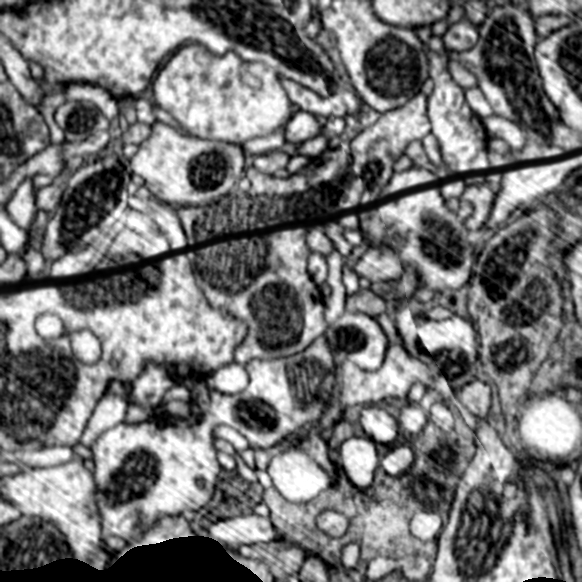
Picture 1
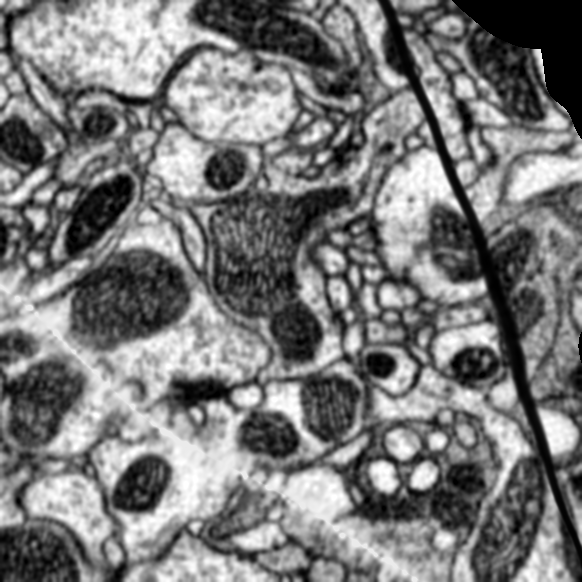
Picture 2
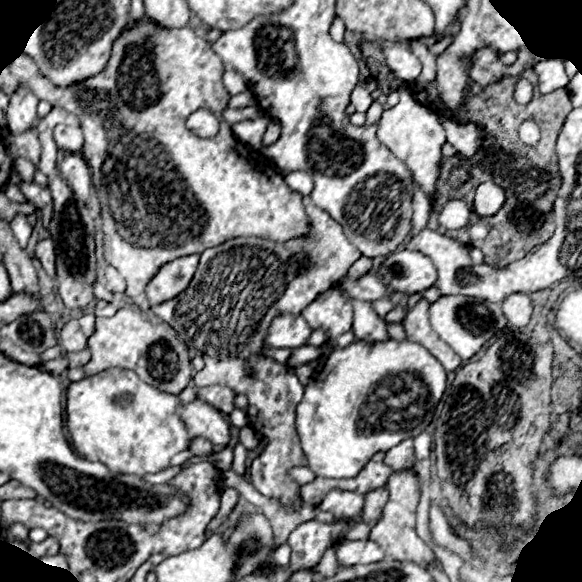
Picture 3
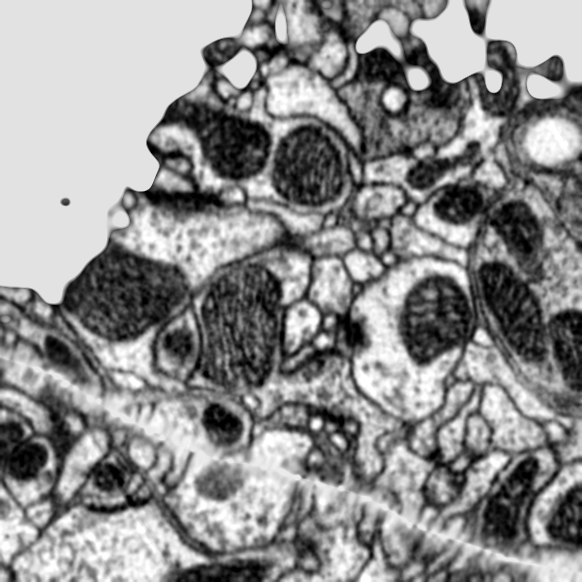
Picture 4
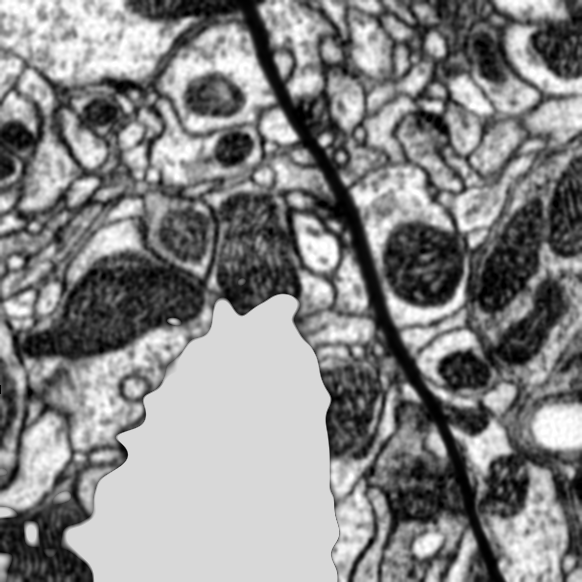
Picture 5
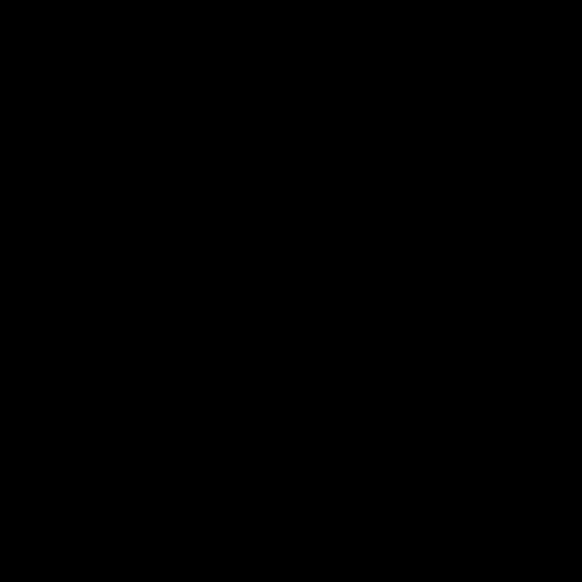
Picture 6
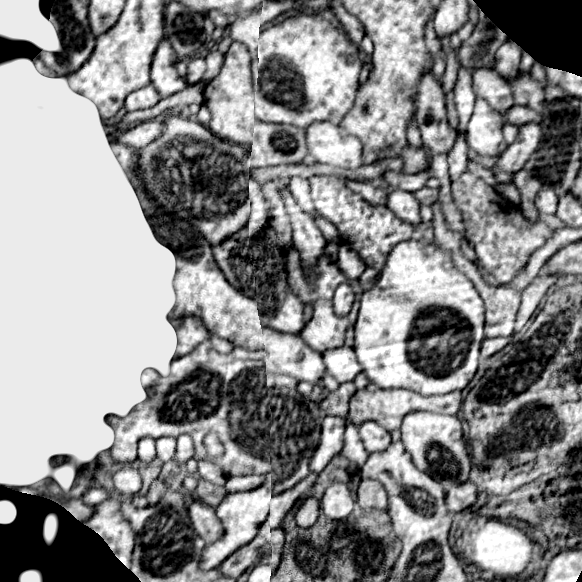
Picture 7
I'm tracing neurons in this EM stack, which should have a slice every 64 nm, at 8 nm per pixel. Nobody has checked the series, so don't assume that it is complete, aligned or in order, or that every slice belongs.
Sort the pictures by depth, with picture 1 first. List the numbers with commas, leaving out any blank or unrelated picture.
1, 2, 3, 4, 5, 7

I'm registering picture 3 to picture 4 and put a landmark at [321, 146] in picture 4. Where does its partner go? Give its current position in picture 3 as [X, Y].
[402, 195]

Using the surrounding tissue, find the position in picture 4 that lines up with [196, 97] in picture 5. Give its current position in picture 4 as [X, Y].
[200, 486]

